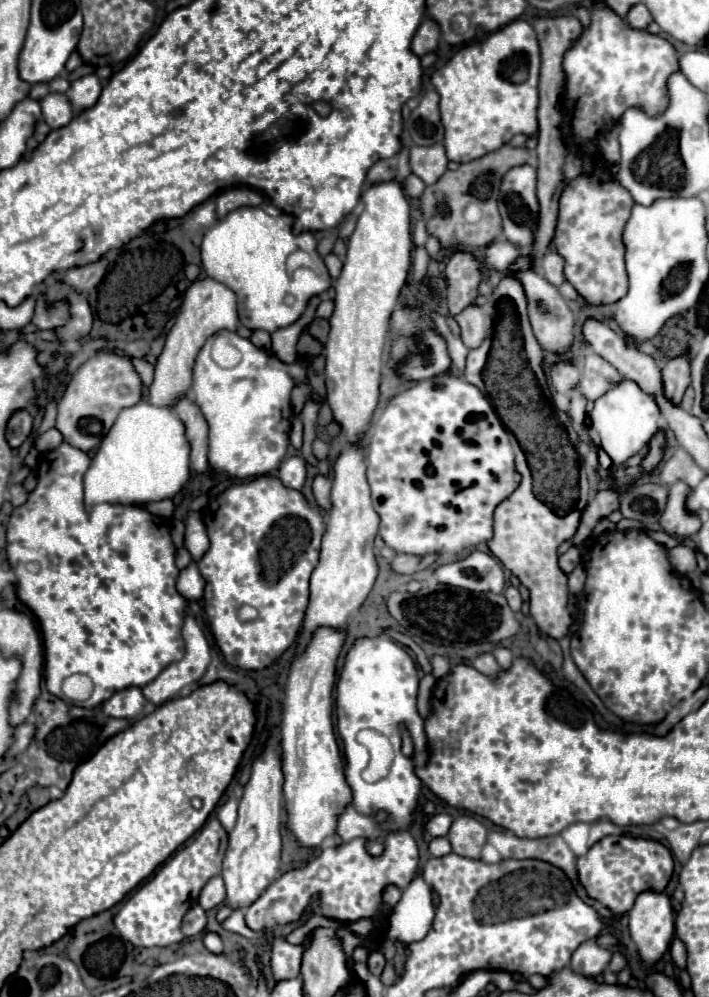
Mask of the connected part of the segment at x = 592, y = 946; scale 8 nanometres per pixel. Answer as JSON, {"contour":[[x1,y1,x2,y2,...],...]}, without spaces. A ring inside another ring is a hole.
{"contour":[[584,942,572,954,570,968,576,974,584,974,586,978,596,978,596,976,600,976,606,970,610,958,612,958,612,952,600,948,596,942]]}

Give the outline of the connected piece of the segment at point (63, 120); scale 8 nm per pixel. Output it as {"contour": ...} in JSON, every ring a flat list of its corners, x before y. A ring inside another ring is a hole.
{"contour":[[48,94,40,100,40,106,42,106,44,122,50,126,50,130,58,130,60,126,66,126,74,116,74,110,64,94]]}

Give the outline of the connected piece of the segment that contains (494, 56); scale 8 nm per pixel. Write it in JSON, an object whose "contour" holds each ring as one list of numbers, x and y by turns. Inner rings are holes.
{"contour":[[514,20,492,32,484,42,460,48,432,74,432,84,440,94,442,124,446,128,446,156,462,164,498,150,516,134,536,134,538,74,540,46,534,28,526,20],[518,68,528,70,524,82,514,82]]}

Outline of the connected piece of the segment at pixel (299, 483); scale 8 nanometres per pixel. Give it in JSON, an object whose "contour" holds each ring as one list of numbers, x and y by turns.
{"contour":[[300,456,286,458,280,464,278,476,284,482,284,486,300,490,304,486,304,482,306,482,306,462,304,462,304,458,300,458]]}

